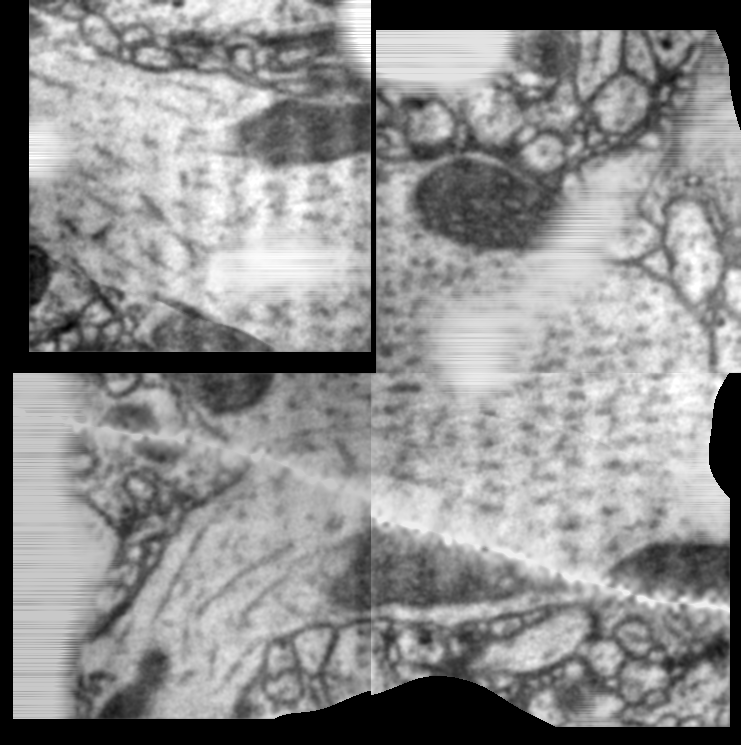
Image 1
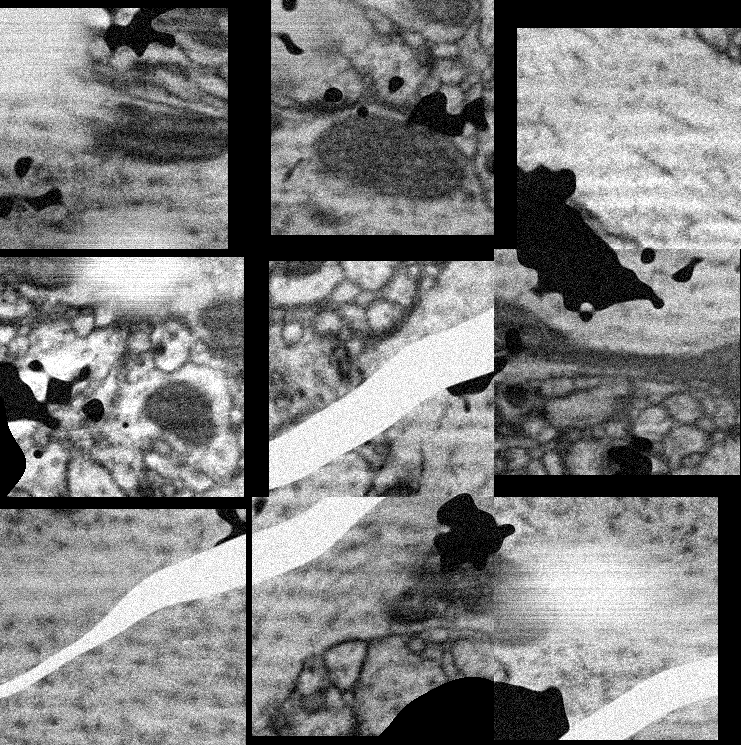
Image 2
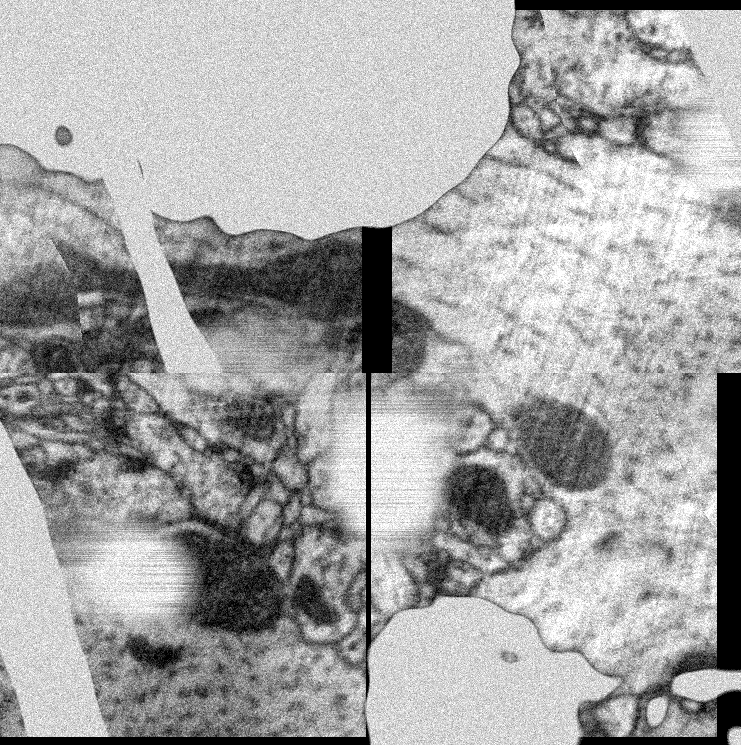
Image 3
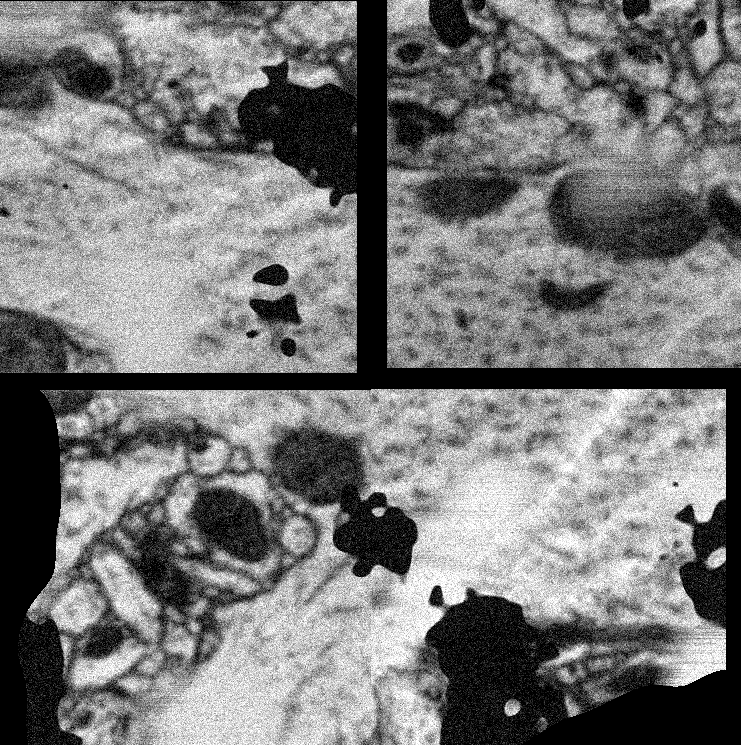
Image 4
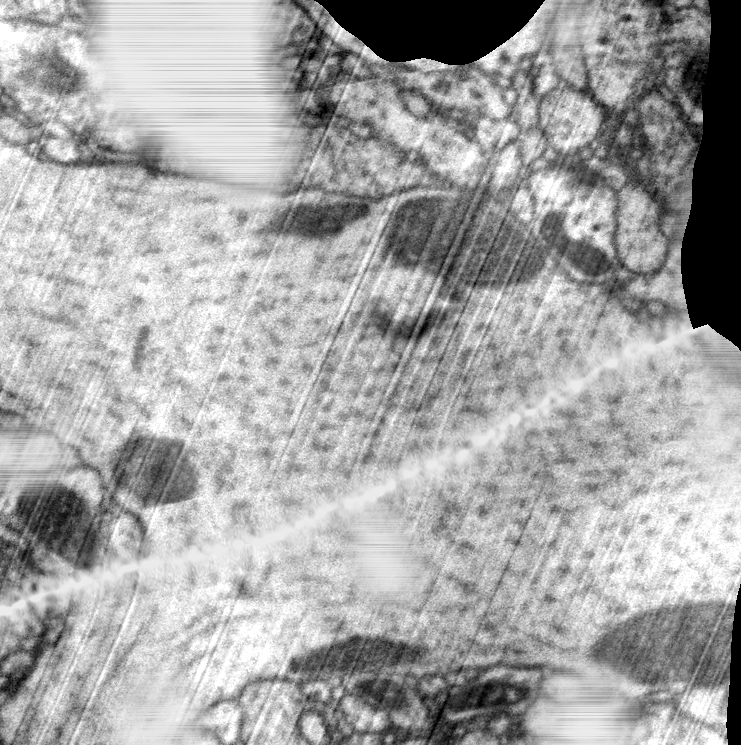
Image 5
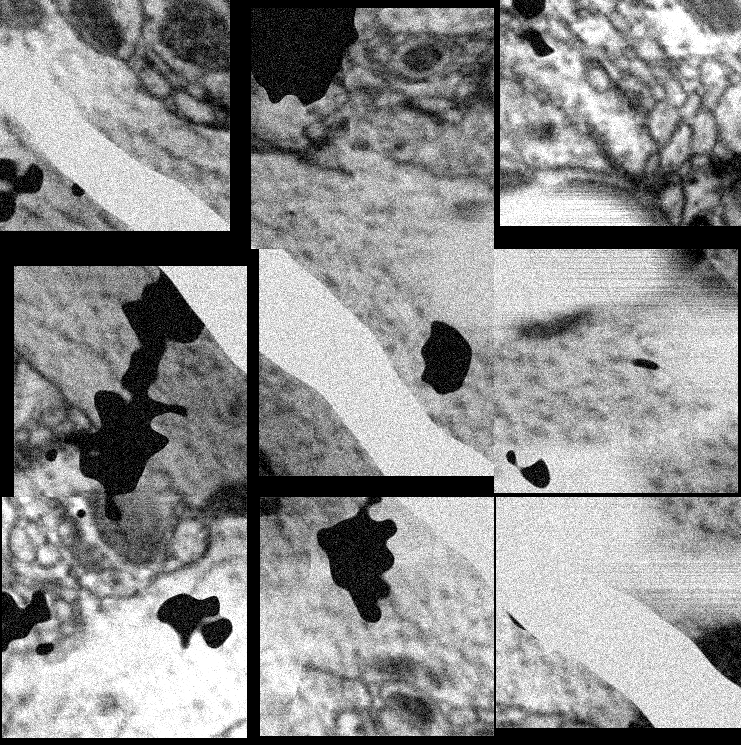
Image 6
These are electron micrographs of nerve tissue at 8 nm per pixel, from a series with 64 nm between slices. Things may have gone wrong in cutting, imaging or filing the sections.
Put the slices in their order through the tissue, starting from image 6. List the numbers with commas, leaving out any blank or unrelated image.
6, 5, 4, 3, 2, 1

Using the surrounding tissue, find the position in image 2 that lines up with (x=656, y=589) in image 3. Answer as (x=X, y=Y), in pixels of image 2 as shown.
(x=388, y=526)

